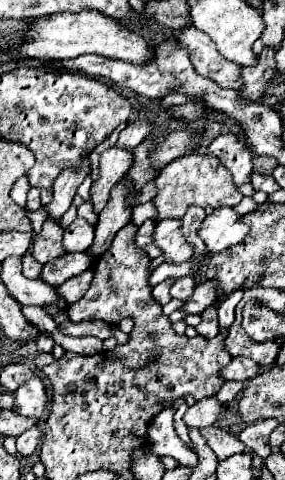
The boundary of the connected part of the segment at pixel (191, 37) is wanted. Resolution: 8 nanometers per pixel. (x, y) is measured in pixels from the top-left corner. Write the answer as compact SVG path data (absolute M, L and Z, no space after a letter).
M193 25L181 29L177 41L189 49L191 61L203 77L209 77L223 89L241 89L241 65L227 61L215 49L215 43Z

